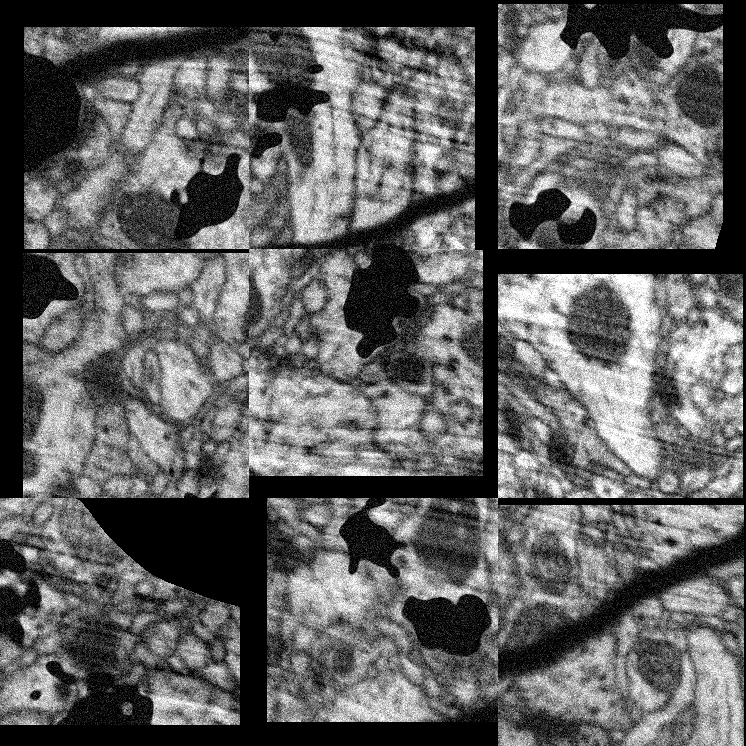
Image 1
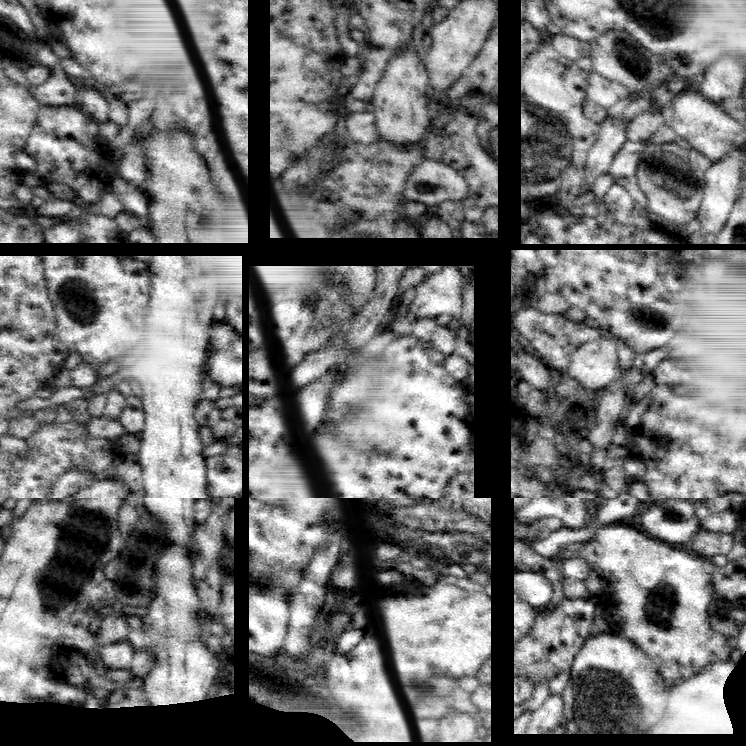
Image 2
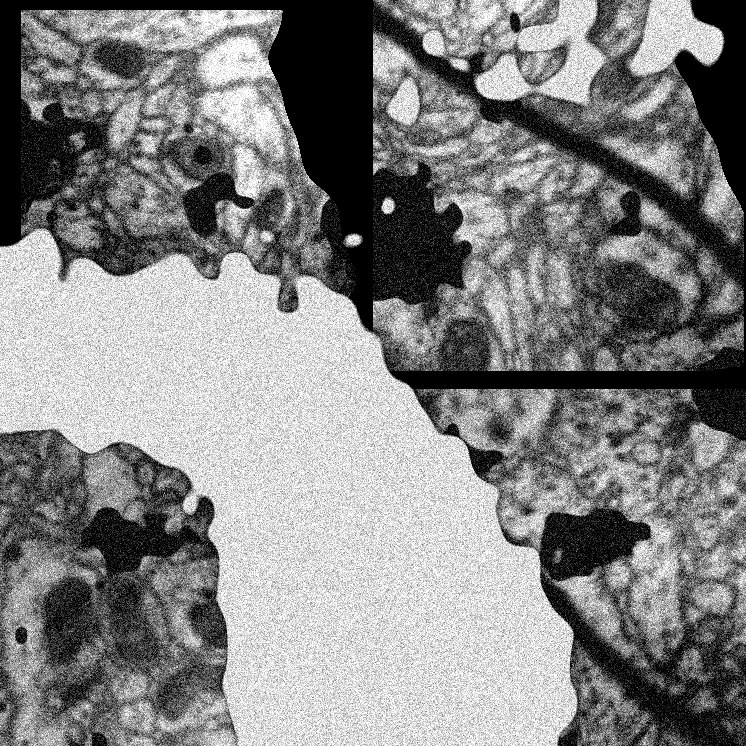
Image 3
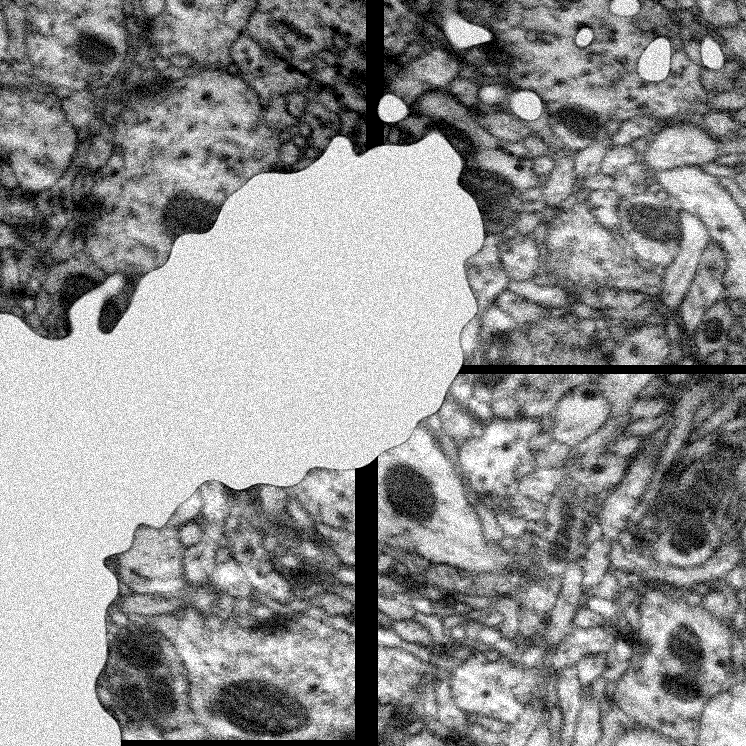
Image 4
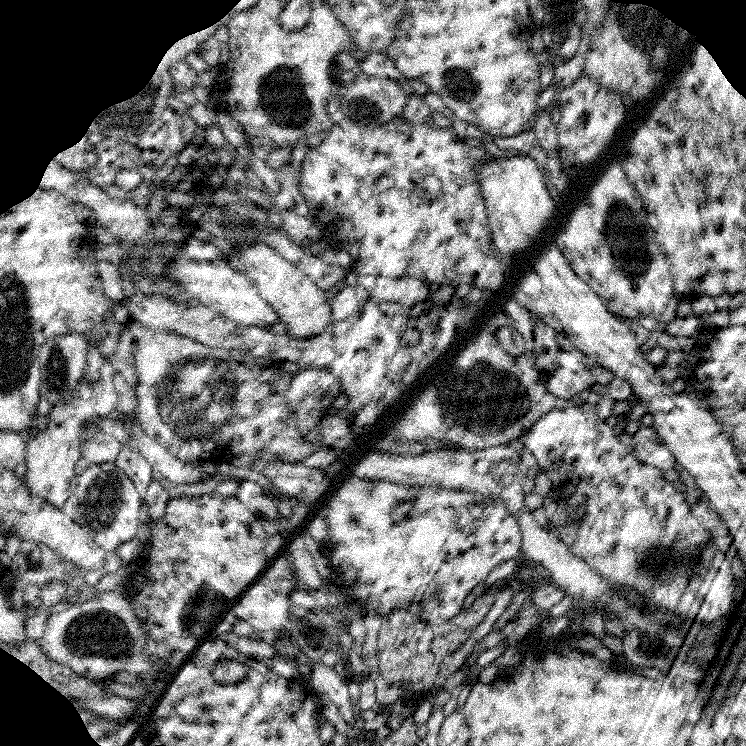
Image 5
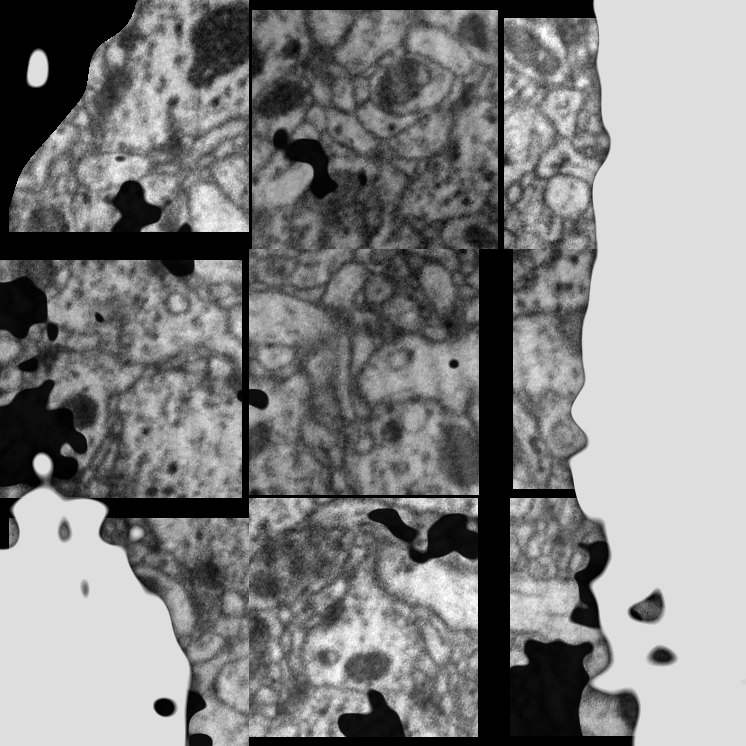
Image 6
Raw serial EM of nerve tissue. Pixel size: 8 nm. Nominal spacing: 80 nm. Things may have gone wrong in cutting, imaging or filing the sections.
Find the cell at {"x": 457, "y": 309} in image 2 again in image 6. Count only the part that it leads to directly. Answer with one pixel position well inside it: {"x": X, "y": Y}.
{"x": 436, "y": 280}

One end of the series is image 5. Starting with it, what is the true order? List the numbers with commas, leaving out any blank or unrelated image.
5, 2, 6, 3, 4, 1

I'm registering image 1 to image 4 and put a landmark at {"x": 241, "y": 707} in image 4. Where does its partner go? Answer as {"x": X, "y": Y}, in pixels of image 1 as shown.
{"x": 131, "y": 210}

